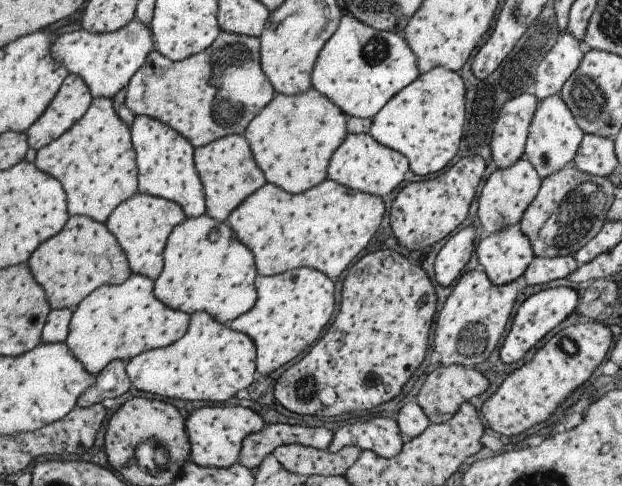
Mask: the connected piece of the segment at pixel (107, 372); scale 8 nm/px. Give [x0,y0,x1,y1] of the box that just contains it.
[78,360,132,408]

